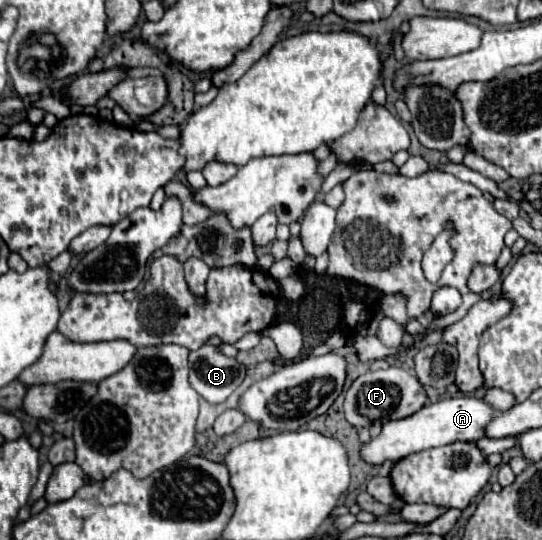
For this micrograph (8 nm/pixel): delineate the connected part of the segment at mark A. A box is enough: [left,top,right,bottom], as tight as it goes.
[360,398,496,464]

